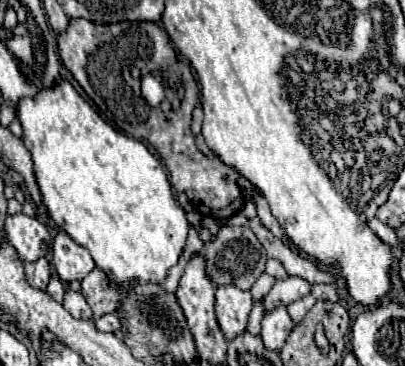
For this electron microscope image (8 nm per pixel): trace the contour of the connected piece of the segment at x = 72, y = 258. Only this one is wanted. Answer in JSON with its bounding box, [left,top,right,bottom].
[52,231,96,283]

